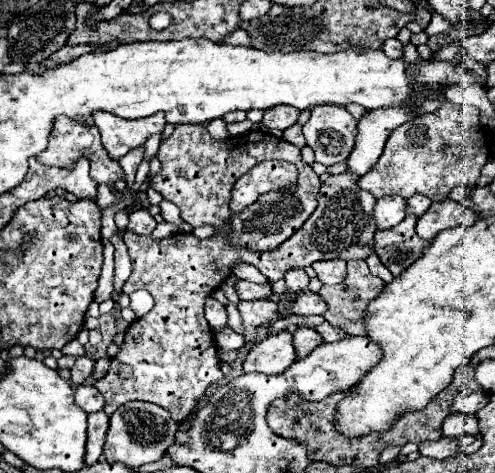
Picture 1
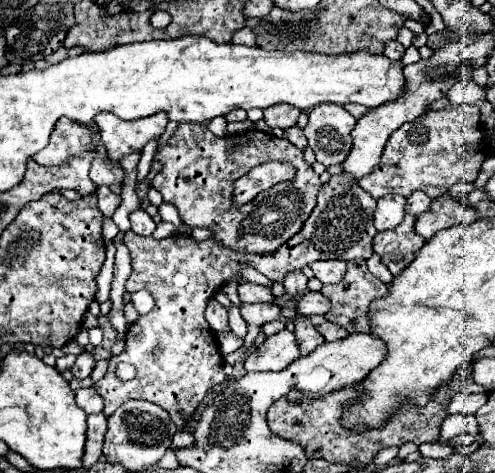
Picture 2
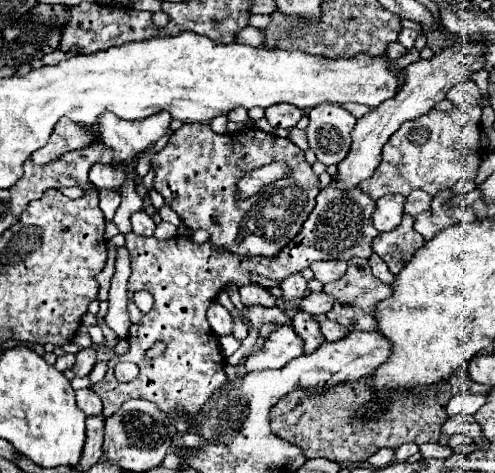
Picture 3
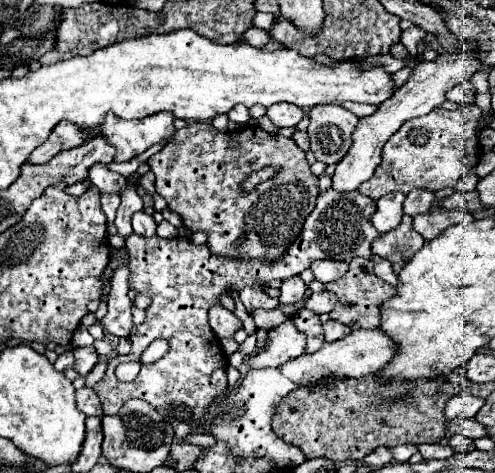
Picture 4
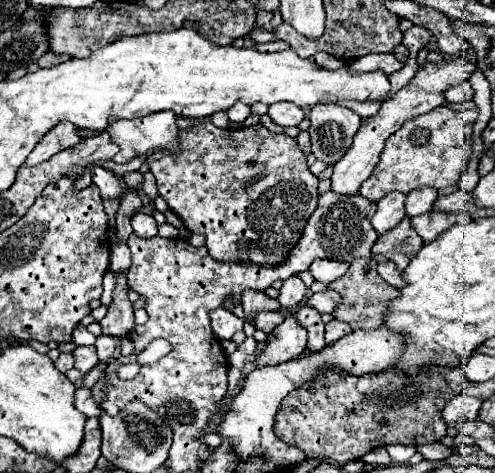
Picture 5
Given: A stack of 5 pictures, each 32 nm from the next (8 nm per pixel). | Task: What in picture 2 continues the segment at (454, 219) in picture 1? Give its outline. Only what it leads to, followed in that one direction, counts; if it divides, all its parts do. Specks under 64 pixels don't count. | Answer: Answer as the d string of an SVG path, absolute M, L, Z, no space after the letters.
M446 192L444 196L438 196L432 202L428 212L416 218L416 232L424 240L430 240L438 230L444 230L456 224L468 224L468 222L474 222L476 218L478 216L474 208L452 200L452 196Z

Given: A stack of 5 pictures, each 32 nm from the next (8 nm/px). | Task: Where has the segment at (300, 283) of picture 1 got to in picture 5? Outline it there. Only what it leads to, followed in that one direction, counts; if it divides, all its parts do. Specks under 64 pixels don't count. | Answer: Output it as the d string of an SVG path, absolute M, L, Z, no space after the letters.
M290 276L288 280L284 280L282 288L280 288L280 296L278 302L282 308L296 308L306 296L306 286L300 280L300 276Z

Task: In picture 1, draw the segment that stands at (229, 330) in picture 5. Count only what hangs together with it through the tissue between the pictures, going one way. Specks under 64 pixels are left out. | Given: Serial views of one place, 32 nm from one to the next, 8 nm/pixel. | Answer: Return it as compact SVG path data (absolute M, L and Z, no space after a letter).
M212 296L206 300L206 320L214 330L224 330L228 326L226 308L218 300L214 300Z

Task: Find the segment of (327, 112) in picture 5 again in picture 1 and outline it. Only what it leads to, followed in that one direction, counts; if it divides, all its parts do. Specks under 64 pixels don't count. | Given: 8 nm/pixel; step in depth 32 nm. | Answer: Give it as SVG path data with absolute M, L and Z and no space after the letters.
M316 106L310 114L302 134L314 150L316 162L332 166L344 162L354 148L356 120L344 106Z

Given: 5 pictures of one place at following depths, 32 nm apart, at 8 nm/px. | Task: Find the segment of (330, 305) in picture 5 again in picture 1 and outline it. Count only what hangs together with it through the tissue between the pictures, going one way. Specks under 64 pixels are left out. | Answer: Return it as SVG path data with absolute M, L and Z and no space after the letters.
M310 290L298 294L292 308L290 308L292 314L300 314L300 316L324 314L326 310L328 310L328 304L324 304L324 300L320 300L320 294L314 294Z

